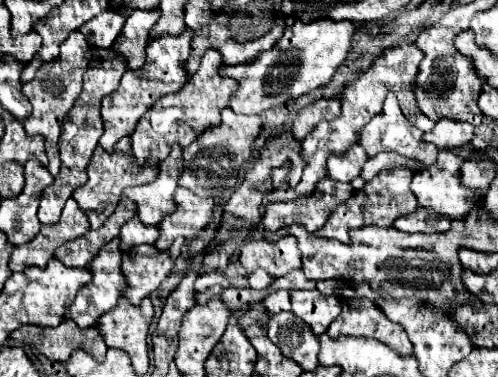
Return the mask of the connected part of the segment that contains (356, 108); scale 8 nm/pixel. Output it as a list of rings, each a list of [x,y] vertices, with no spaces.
[[[400,45],[400,47],[392,47],[392,49],[384,49],[382,57],[376,57],[372,67],[362,73],[358,77],[358,81],[346,85],[344,93],[342,93],[342,115],[334,121],[320,121],[314,129],[314,133],[310,133],[304,143],[302,143],[302,157],[306,161],[306,169],[304,169],[304,175],[302,175],[302,181],[296,185],[296,187],[288,187],[288,179],[286,179],[286,173],[288,173],[288,165],[280,167],[274,171],[274,177],[272,177],[272,183],[274,183],[274,189],[270,193],[264,195],[264,201],[262,201],[262,207],[260,211],[264,213],[264,207],[270,203],[270,201],[292,201],[296,197],[304,197],[304,195],[312,195],[314,191],[314,185],[324,179],[324,163],[328,159],[330,153],[336,153],[336,151],[346,151],[346,147],[350,147],[352,143],[356,143],[356,131],[360,131],[360,127],[364,127],[374,115],[380,113],[380,107],[382,107],[382,101],[386,99],[386,91],[392,91],[396,97],[398,97],[398,103],[406,115],[406,119],[410,123],[414,123],[418,129],[422,131],[428,131],[434,123],[426,119],[426,115],[420,113],[420,109],[416,107],[416,97],[414,97],[414,81],[416,81],[416,71],[418,71],[418,65],[420,65],[420,59],[422,59],[422,51],[416,47],[416,45]]]

